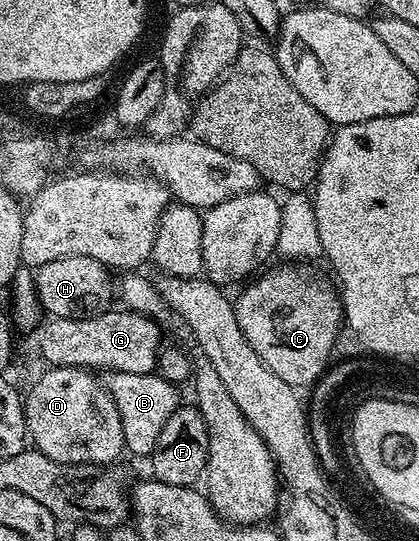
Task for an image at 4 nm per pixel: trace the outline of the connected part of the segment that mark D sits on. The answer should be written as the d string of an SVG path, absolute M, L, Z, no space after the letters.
M53 366L45 369L43 373L41 373L40 378L37 379L35 383L27 387L26 397L24 398L24 419L28 425L28 437L31 445L35 447L35 449L44 453L50 460L71 462L72 464L82 464L83 462L88 462L91 466L108 466L109 464L112 464L112 461L114 461L120 453L122 455L125 453L126 447L124 445L124 429L122 428L122 420L118 414L118 408L110 396L107 385L105 385L101 379L99 382L99 380L92 374L95 373L89 372L87 369L79 366Z

